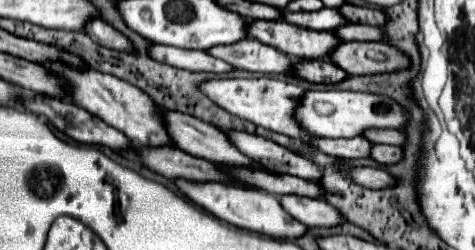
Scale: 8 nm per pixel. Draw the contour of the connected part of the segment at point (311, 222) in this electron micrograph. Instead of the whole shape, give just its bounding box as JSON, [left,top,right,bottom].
[280,196,344,228]

